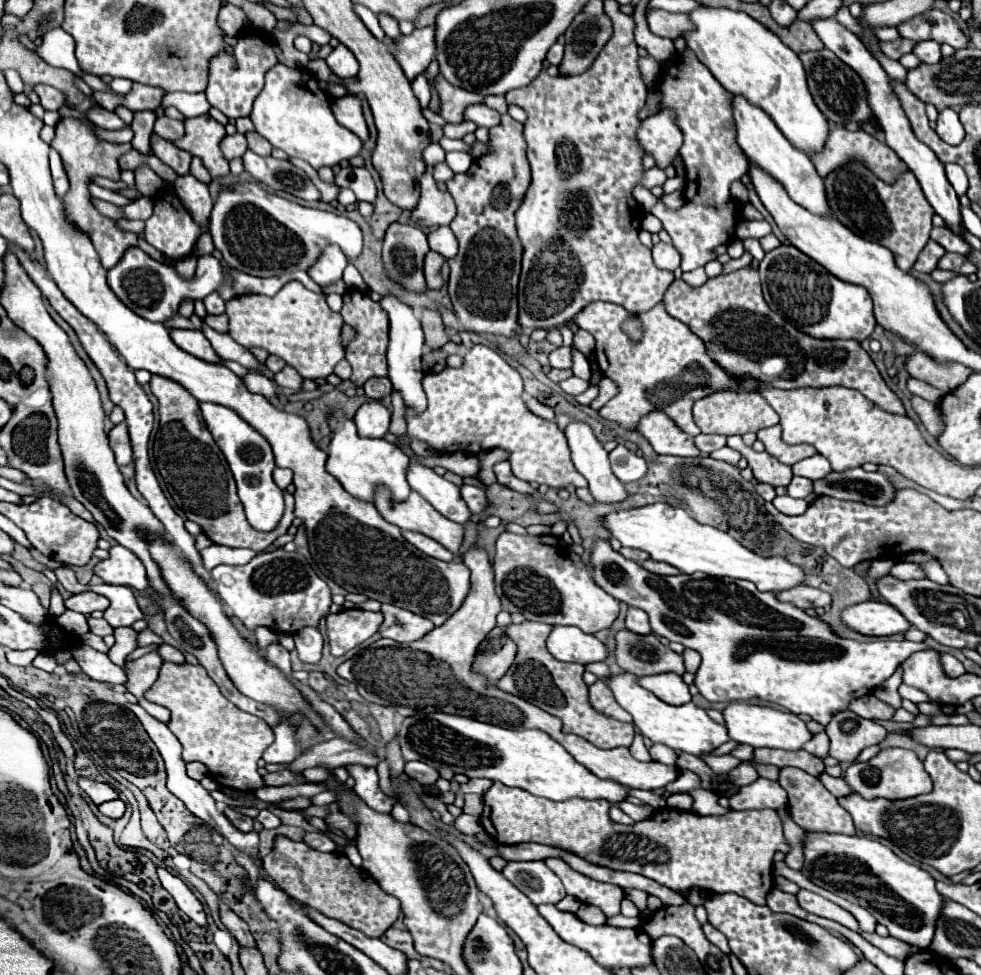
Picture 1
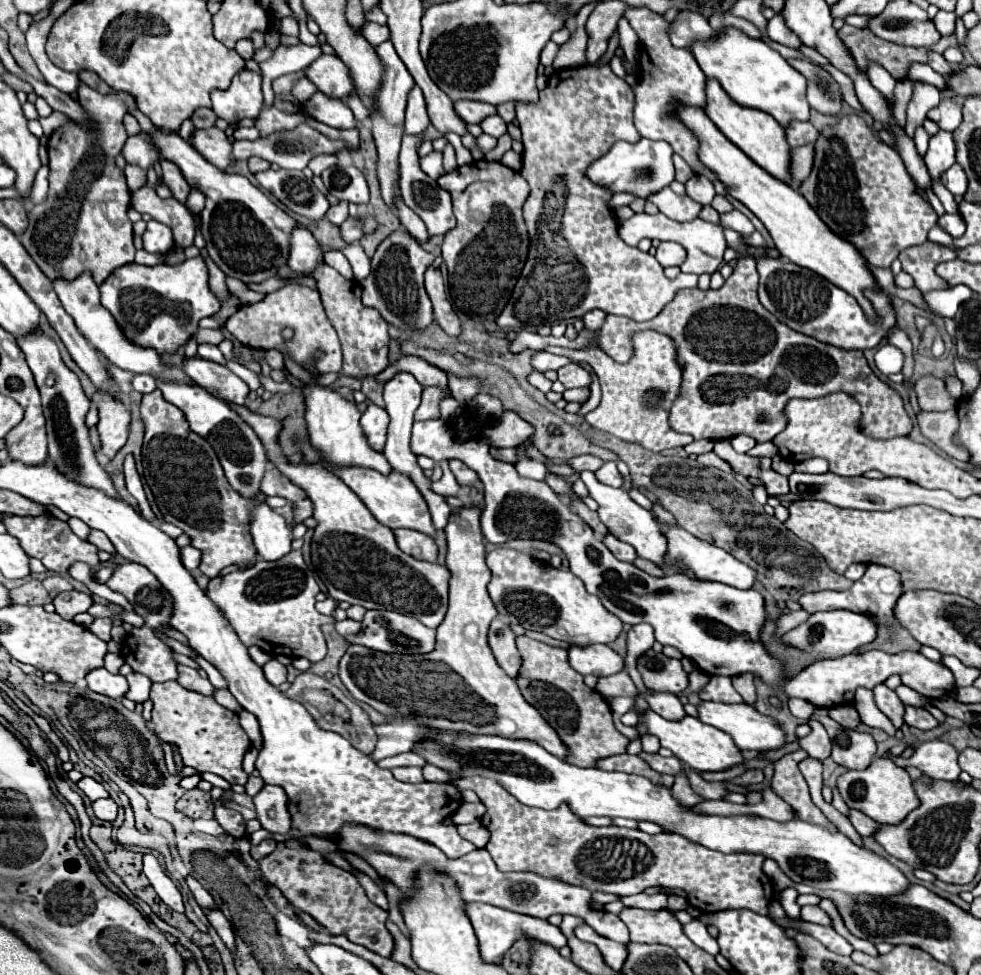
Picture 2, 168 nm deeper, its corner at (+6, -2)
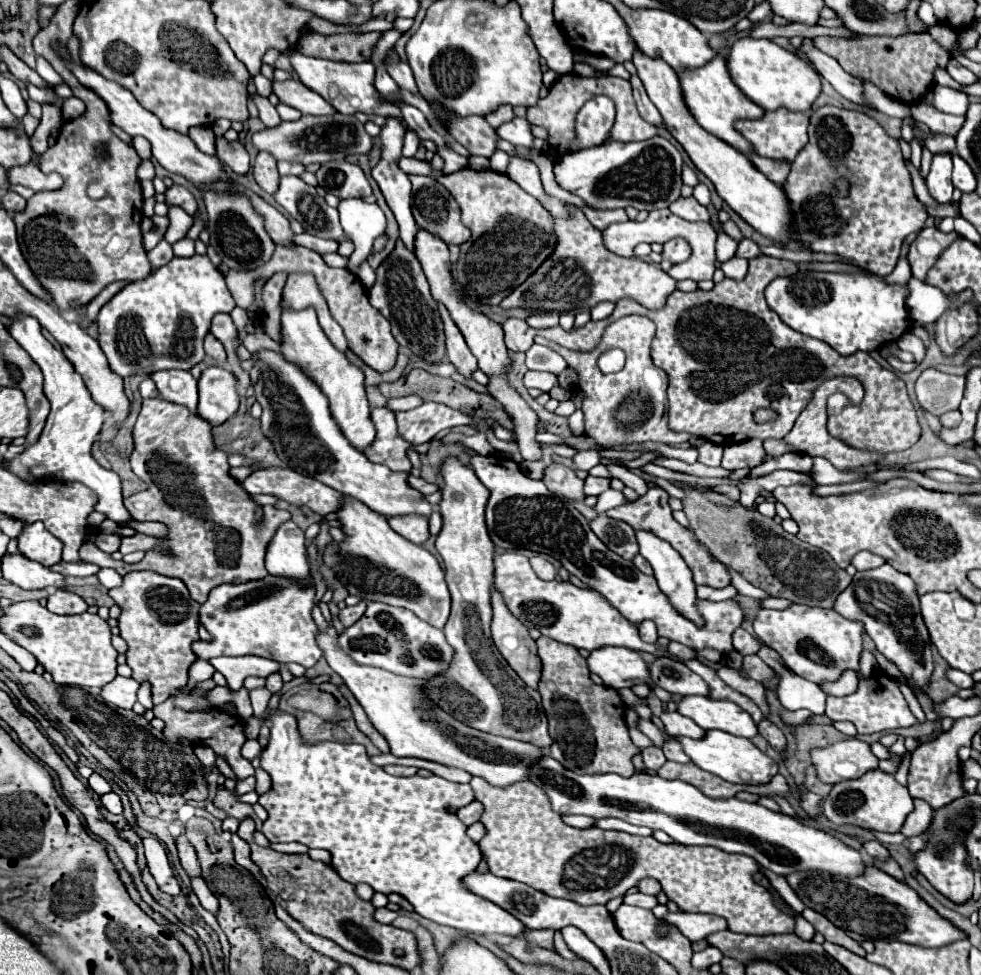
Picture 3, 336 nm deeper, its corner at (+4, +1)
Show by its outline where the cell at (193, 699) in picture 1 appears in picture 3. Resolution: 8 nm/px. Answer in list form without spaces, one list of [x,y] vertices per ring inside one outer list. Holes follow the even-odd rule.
[[[169,696],[165,702],[153,706],[153,712],[155,712],[155,718],[161,718],[165,722],[163,734],[167,736],[169,742],[179,742],[181,744],[181,740],[187,740],[193,746],[207,746],[207,748],[211,748],[215,752],[215,756],[221,756],[221,758],[227,760],[227,764],[233,768],[233,772],[235,772],[235,776],[239,780],[255,774],[251,762],[241,756],[241,746],[247,740],[247,736],[245,736],[245,720],[241,716],[223,712],[219,708],[189,710],[187,712],[187,710],[175,706],[175,698],[173,696]]]

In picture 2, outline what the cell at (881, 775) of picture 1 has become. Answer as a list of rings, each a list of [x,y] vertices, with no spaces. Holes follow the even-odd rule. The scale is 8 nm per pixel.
[[[877,757],[867,769],[863,771],[847,771],[837,779],[837,789],[847,803],[849,809],[857,809],[865,815],[869,815],[877,823],[889,823],[889,825],[899,825],[903,817],[907,817],[917,805],[919,799],[913,791],[911,777],[905,769],[897,767],[891,759]]]

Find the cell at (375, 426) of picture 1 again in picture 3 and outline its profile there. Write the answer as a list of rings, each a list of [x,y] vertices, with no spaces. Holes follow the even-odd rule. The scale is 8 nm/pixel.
[[[373,408],[371,420],[375,424],[377,436],[375,446],[371,446],[371,450],[365,452],[365,456],[371,462],[383,464],[395,472],[409,472],[411,462],[407,458],[407,448],[411,444],[399,436],[395,414],[387,408]]]

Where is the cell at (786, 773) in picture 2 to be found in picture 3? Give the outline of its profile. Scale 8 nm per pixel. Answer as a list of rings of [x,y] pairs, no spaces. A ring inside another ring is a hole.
[[[765,718],[759,722],[759,734],[761,734],[777,752],[783,752],[783,750],[787,748],[787,740],[785,740],[783,732],[781,732],[773,722],[769,722],[769,720],[765,720]]]

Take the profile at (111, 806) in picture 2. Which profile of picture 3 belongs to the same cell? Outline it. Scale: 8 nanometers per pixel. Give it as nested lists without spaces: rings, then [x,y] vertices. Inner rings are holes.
[[[115,792],[103,794],[99,800],[101,800],[101,804],[103,804],[111,814],[121,814],[121,812],[123,812],[123,808],[121,808],[121,800],[119,800],[119,796],[117,796]]]

